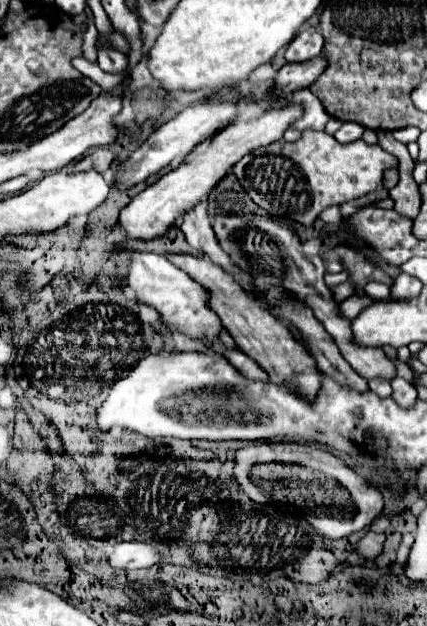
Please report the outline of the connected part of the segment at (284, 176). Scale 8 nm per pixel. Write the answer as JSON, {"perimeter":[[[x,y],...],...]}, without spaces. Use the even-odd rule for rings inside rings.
{"perimeter":[[[304,130],[296,142],[278,140],[246,154],[232,170],[250,198],[270,216],[312,226],[316,216],[328,206],[340,206],[374,192],[382,184],[382,174],[390,168],[398,168],[398,158],[376,144],[370,146],[364,140],[340,144],[326,132]]]}

